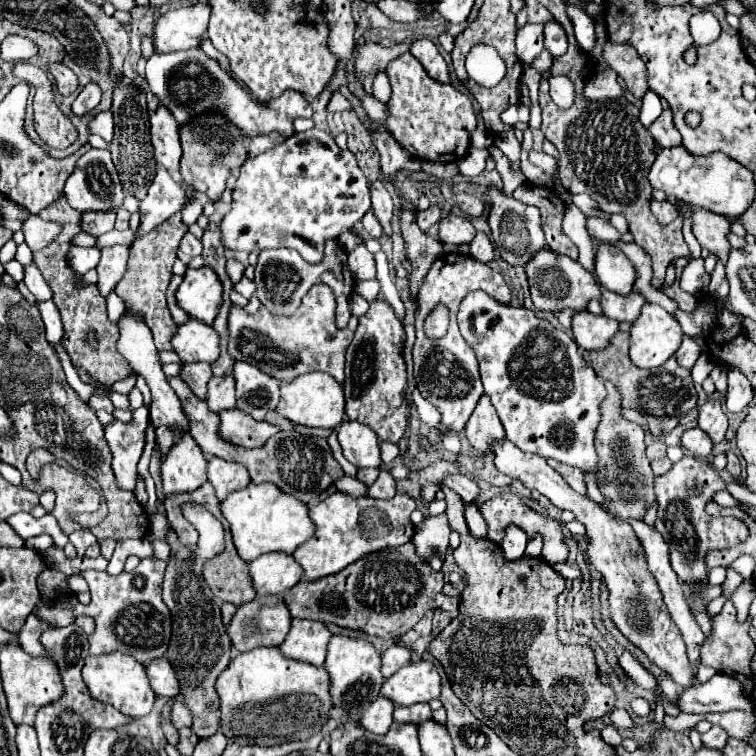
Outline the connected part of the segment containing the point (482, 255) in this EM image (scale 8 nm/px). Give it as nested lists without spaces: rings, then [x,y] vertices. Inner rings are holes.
[[[477,232],[475,238],[469,244],[469,255],[480,262],[491,262],[493,260],[493,246],[485,232]]]

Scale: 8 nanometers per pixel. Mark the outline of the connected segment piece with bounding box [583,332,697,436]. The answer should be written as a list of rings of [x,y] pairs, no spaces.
[[[617,332],[611,338],[607,348],[583,352],[583,358],[597,372],[597,376],[613,382],[613,386],[621,392],[621,404],[625,408],[637,408],[637,412],[647,418],[649,430],[655,436],[671,432],[679,424],[679,418],[697,406],[697,392],[693,388],[691,370],[683,370],[677,364],[675,356],[671,356],[663,366],[655,370],[641,370],[633,366],[633,362],[629,360],[629,334],[627,332]]]

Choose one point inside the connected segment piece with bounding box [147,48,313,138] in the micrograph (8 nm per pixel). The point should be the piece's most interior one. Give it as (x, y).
(189, 84)

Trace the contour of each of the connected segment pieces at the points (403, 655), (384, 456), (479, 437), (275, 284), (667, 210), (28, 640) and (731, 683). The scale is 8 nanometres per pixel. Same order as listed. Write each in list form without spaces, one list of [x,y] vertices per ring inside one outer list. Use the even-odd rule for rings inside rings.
[[[397,644],[389,646],[381,656],[381,674],[383,674],[383,678],[389,678],[391,674],[395,674],[409,660],[411,660],[411,652],[405,646],[397,646]]]
[[[381,442],[381,466],[387,468],[399,456],[399,446],[393,442]]]
[[[483,394],[465,426],[467,440],[475,446],[481,454],[491,454],[491,444],[505,438],[503,424],[491,404],[491,400]]]
[[[327,240],[325,242],[325,254],[321,258],[321,262],[317,264],[309,264],[301,258],[299,252],[291,250],[291,248],[273,248],[273,250],[263,250],[259,254],[259,262],[255,266],[255,282],[257,282],[257,298],[261,300],[263,306],[267,306],[267,310],[271,310],[273,314],[285,314],[291,316],[299,304],[303,294],[315,286],[315,284],[327,284],[333,294],[335,294],[335,302],[337,302],[337,322],[347,324],[351,318],[349,312],[349,296],[353,292],[355,286],[355,278],[347,266],[347,254],[341,250],[341,246],[337,244],[337,240]],[[293,284],[297,284],[295,292],[293,292]]]
[[[651,200],[651,212],[655,214],[655,218],[661,222],[661,224],[669,224],[673,222],[679,214],[675,210],[675,206],[671,202],[657,202],[657,200]]]
[[[29,616],[29,618],[25,620],[25,624],[23,624],[23,628],[17,632],[17,638],[19,638],[21,648],[23,648],[27,654],[31,654],[33,657],[44,657],[52,660],[51,655],[39,644],[39,634],[41,634],[43,630],[47,630],[47,622],[39,620],[37,616]]]
[[[715,674],[709,682],[687,688],[679,698],[681,712],[729,712],[753,710],[755,704],[743,694],[739,680],[727,674]]]

